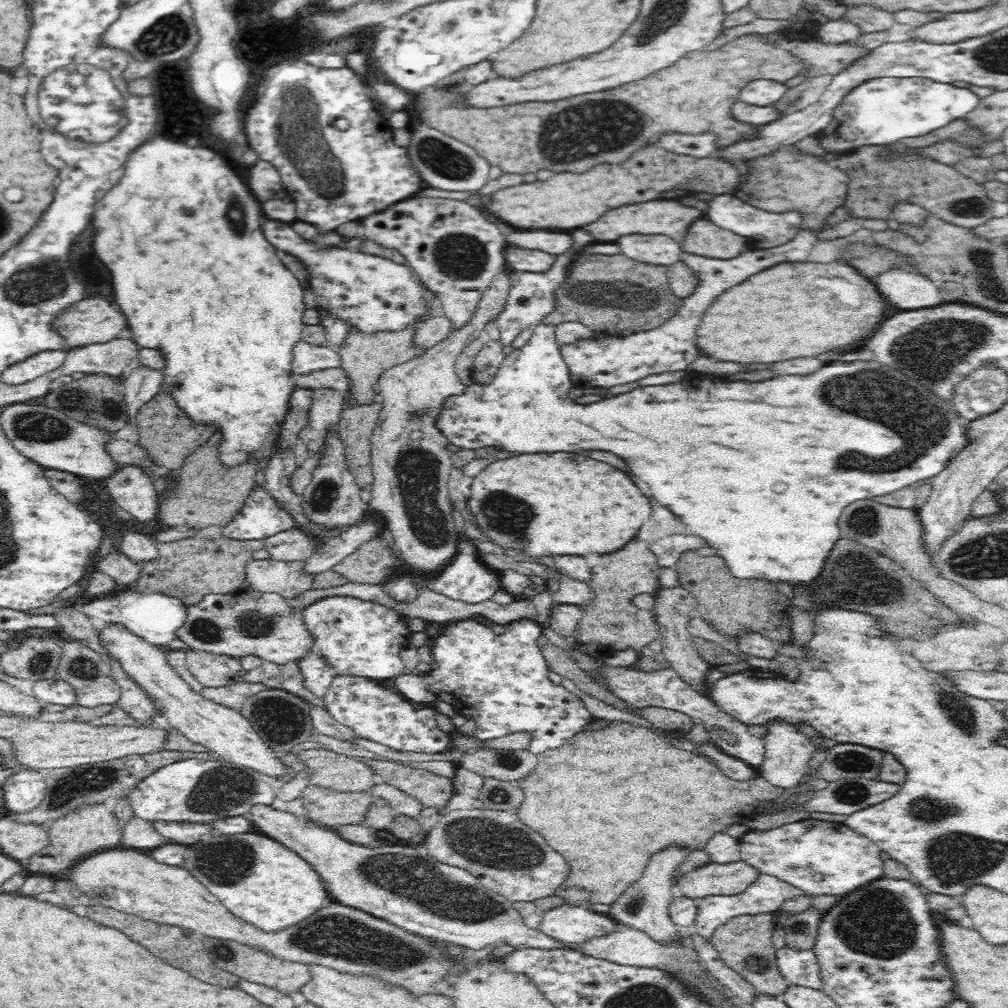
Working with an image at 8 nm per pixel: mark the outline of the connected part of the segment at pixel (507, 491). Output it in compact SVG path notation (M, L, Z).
M518 454L489 464L469 480L468 506L478 528L504 547L517 547L537 560L556 554L614 552L630 542L650 516L650 500L622 470L584 454Z

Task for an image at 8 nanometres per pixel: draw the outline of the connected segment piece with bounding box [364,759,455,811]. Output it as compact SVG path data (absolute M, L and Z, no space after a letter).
M364 759L364 764L368 764L376 774L382 776L384 783L392 785L409 795L416 797L426 808L435 806L441 811L446 807L446 803L455 791L451 779L436 775L424 769L416 769L406 764L399 764L388 760Z

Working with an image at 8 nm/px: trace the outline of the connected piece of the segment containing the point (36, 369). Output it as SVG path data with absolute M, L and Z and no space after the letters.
M64 351L40 352L39 355L32 356L23 363L15 364L14 367L3 372L2 380L8 384L30 382L34 378L60 368L64 364L65 357L66 352Z

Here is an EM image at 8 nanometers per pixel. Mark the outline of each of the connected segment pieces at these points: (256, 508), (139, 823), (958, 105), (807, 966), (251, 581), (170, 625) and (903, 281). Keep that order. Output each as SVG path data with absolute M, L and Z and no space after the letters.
M260 482L240 511L223 525L222 536L234 540L267 539L288 529L295 528L295 519L284 511L274 499L262 493Z
M134 815L128 822L120 823L122 831L121 843L134 848L156 848L165 844L165 840L158 834L152 824Z
M882 77L867 80L849 92L834 111L832 122L820 132L820 144L849 152L861 146L893 146L896 140L924 136L975 110L981 98L970 89L929 78Z
M784 947L776 950L780 973L790 985L821 990L822 979L817 954L810 948Z
M252 560L246 568L246 586L260 592L272 592L286 599L297 599L313 589L318 572L308 572L304 560Z
M119 591L105 598L94 598L81 609L92 618L96 624L116 625L144 639L144 641L166 648L168 643L177 638L178 629L186 622L187 605L179 597L168 596L159 592L133 591L125 594Z
M886 272L874 280L878 292L900 310L924 310L944 304L937 283L924 275Z

